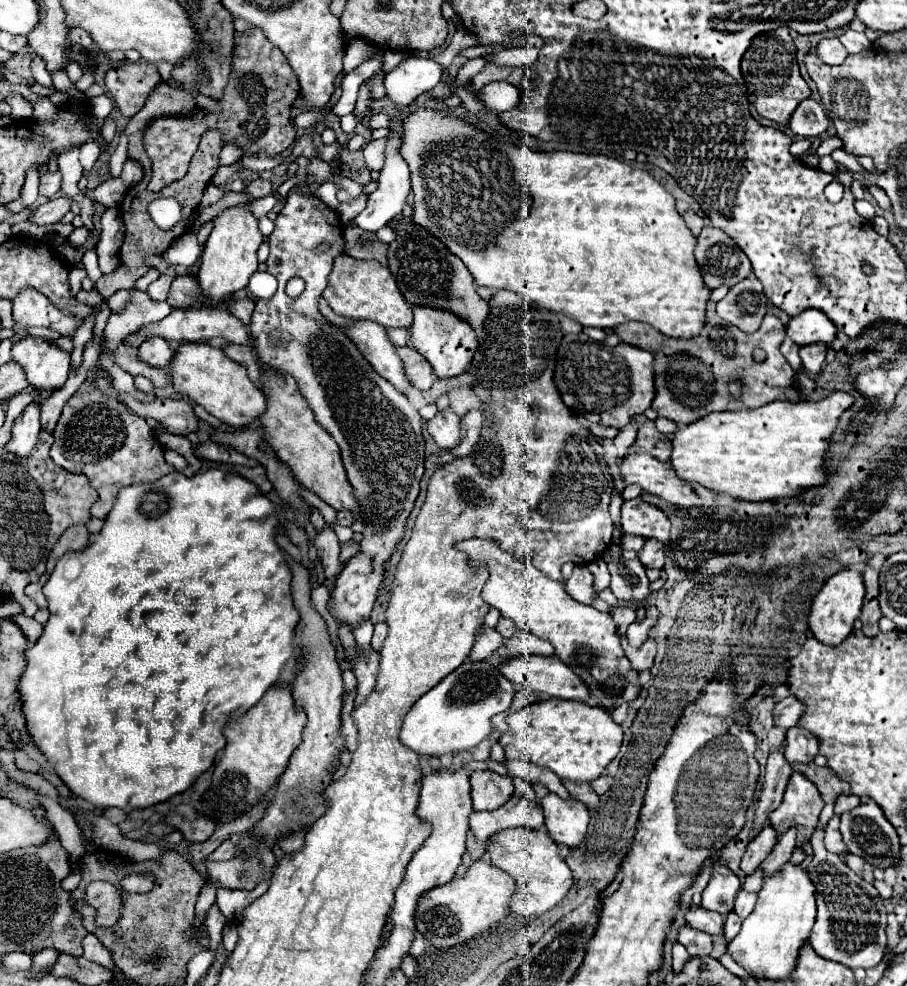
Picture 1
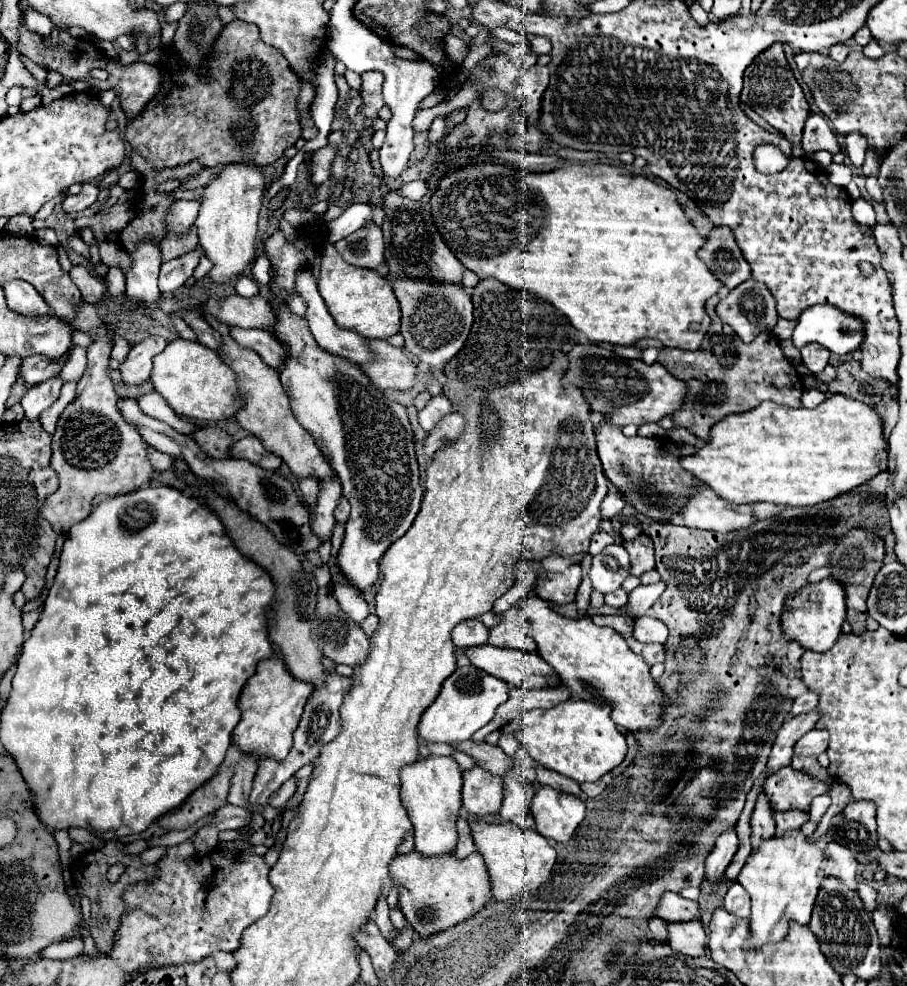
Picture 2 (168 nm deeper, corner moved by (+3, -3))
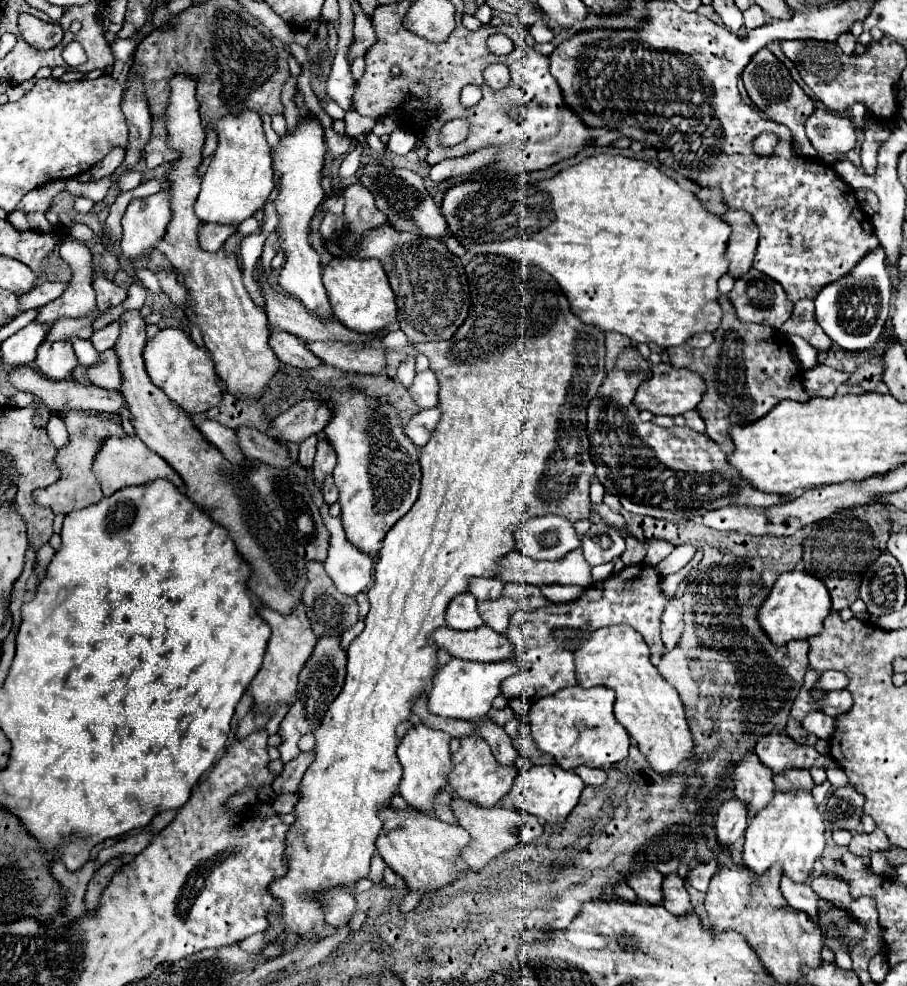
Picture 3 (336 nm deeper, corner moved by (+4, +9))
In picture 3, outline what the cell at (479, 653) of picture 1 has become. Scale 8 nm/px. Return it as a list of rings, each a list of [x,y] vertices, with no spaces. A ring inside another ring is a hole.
[[[472,593],[456,595],[446,609],[446,625],[452,629],[478,629],[484,625]]]

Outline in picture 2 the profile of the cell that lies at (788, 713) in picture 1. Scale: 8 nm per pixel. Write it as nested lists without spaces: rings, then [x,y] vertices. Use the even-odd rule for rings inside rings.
[[[807,691],[803,695],[799,695],[795,701],[793,701],[793,707],[791,707],[791,715],[803,715],[803,713],[809,713],[817,707],[817,695],[813,691]]]

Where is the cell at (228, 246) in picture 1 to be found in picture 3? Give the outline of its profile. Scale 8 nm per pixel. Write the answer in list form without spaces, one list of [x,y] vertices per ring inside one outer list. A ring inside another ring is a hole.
[[[242,111],[240,115],[224,115],[216,123],[218,133],[218,149],[202,177],[202,191],[196,199],[196,215],[204,223],[234,223],[240,225],[244,219],[252,217],[254,211],[258,211],[268,195],[274,189],[274,171],[272,171],[272,157],[270,157],[270,145],[266,141],[262,119],[256,115],[256,111]]]

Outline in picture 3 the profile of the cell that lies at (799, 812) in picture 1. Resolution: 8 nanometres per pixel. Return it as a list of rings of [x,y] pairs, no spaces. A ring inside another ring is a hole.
[[[772,731],[772,735],[764,735],[764,739],[756,743],[756,755],[774,773],[782,773],[794,767],[796,769],[810,769],[812,765],[828,767],[832,761],[828,757],[822,757],[814,747],[800,745],[780,731]]]

